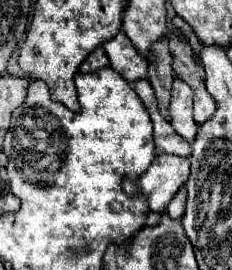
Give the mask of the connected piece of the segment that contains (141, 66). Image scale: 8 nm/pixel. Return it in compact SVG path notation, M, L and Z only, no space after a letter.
M123 30L113 40L105 42L103 48L111 60L111 68L119 72L125 80L135 82L147 78L149 62L137 52L137 48L133 48L131 40L125 36Z

